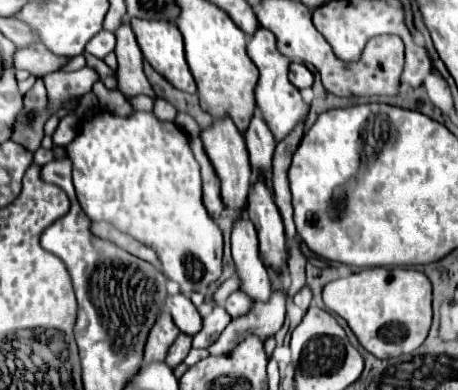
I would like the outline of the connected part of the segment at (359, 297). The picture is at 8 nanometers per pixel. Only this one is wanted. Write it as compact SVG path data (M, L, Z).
M400 267L364 269L328 283L322 297L326 307L348 323L362 347L378 359L390 359L418 349L432 325L432 285L420 271Z

